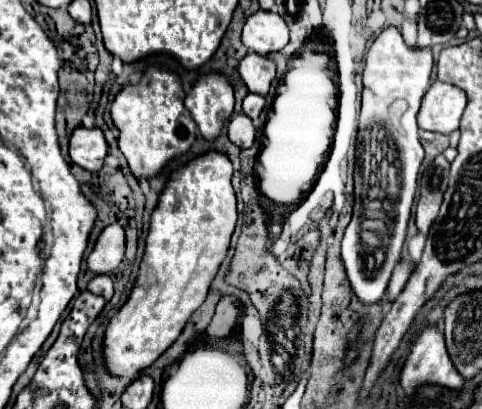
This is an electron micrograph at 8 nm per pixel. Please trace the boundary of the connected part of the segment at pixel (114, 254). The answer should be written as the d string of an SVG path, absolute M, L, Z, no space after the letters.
M111 223L99 233L93 251L87 257L87 267L97 275L111 273L113 269L119 267L123 257L125 257L125 231L121 225Z

